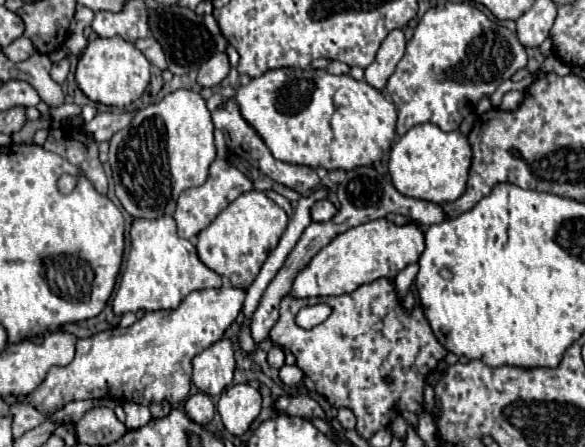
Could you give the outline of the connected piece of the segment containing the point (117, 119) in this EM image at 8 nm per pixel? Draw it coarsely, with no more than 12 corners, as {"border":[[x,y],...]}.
{"border":[[97,114],[83,128],[93,140],[111,140],[133,114]]}

